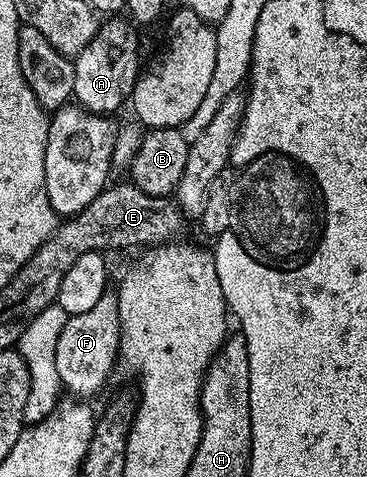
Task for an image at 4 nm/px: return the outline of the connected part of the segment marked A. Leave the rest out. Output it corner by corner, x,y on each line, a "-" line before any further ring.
121,19
104,20
95,32
95,38
73,58
73,97
89,113
113,115
122,105
124,108
141,72
139,41
134,33
136,30
126,20
117,20

